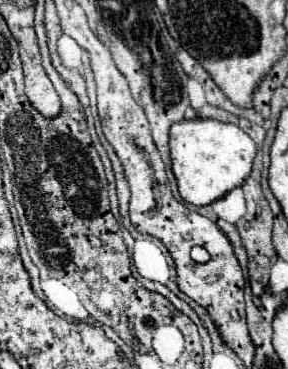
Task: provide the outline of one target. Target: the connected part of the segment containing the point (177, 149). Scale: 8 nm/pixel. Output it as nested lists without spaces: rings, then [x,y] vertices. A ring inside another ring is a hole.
[[[183,119],[171,125],[171,169],[177,179],[179,195],[195,207],[211,205],[235,187],[241,187],[251,173],[257,153],[253,139],[237,125],[215,119]]]

